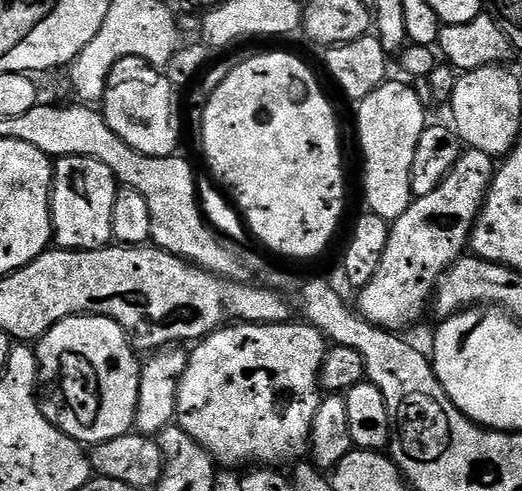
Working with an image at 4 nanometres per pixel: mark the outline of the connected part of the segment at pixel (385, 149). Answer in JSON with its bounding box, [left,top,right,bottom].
[358,82,428,222]

